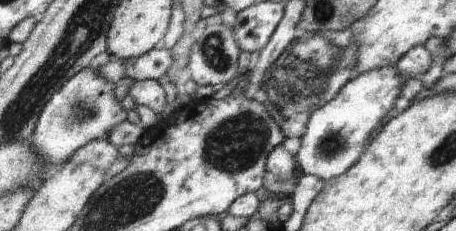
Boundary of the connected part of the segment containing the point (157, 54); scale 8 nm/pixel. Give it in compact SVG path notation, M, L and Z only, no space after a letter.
M157 47L138 58L123 60L125 77L137 80L160 80L169 74L174 62L174 53L166 47Z

